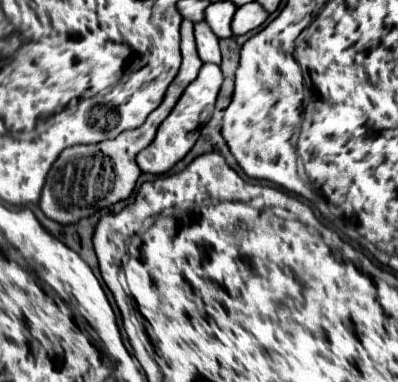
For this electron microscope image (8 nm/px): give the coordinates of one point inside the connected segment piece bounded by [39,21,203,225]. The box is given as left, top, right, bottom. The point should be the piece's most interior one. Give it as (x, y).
(85, 178)

